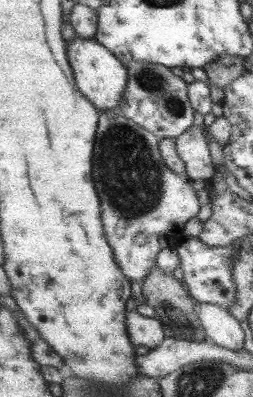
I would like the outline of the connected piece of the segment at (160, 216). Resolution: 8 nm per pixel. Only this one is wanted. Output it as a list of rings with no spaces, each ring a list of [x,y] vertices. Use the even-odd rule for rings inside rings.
[[[119,109],[101,112],[97,131],[96,145],[94,148],[94,180],[95,184],[97,184],[95,188],[99,190],[99,198],[101,198],[101,202],[103,202],[102,219],[104,229],[106,230],[107,240],[109,240],[109,243],[111,244],[111,249],[114,251],[116,262],[121,267],[126,278],[135,284],[135,282],[139,282],[139,280],[144,280],[144,278],[151,272],[151,269],[158,264],[158,254],[163,250],[163,248],[176,249],[188,239],[184,229],[186,228],[186,224],[199,214],[199,210],[201,210],[201,200],[199,200],[197,190],[193,188],[191,178],[189,178],[185,173],[178,173],[177,171],[171,170],[167,166],[167,163],[164,161],[162,151],[160,150],[161,138],[158,135],[153,134],[150,130],[147,130],[146,127],[143,127],[134,120],[127,118]],[[139,233],[143,233],[147,236],[147,240],[144,240],[143,243],[139,243],[137,242],[137,239],[135,239],[135,236]]]

